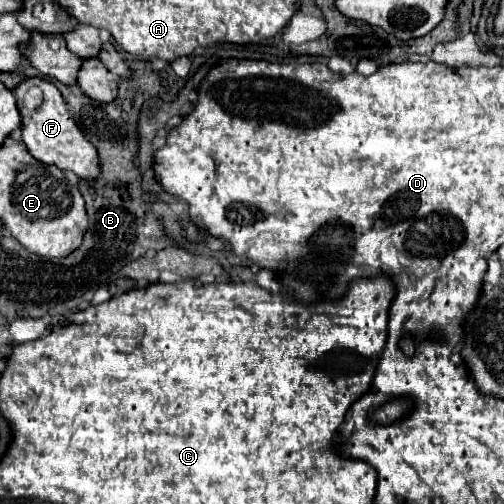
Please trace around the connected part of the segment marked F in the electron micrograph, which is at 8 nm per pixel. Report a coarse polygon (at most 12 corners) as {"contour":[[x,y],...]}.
{"contour":[[54,83],[16,85],[22,141],[38,161],[98,177],[98,153]]}

